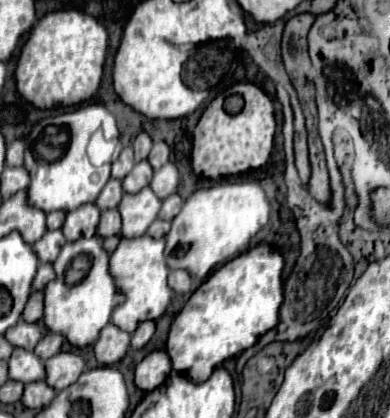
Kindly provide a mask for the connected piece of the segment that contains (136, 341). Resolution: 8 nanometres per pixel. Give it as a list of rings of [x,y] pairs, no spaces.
[[[152,320],[140,324],[140,328],[136,328],[136,332],[132,334],[132,348],[136,348],[136,350],[144,348],[150,342],[152,334],[154,334],[154,322]]]

